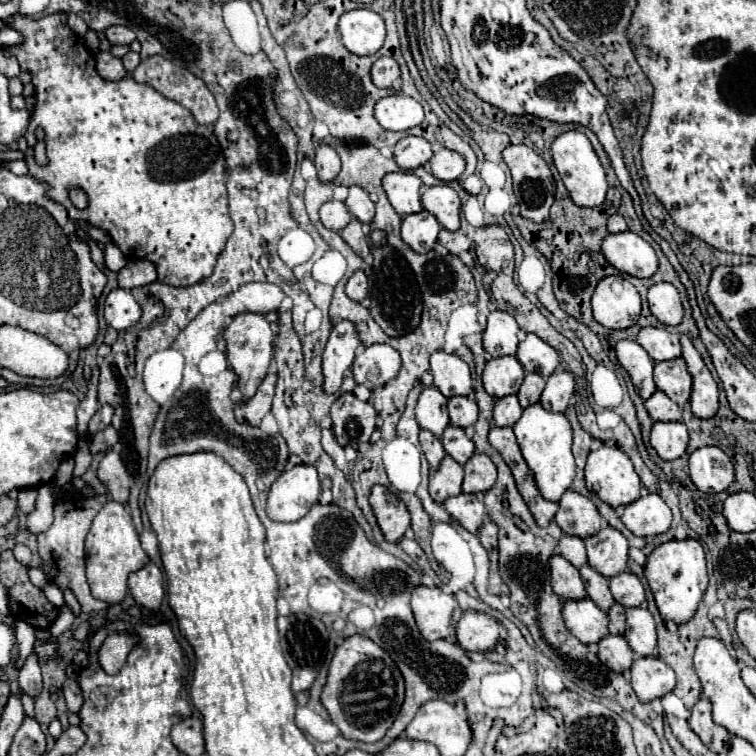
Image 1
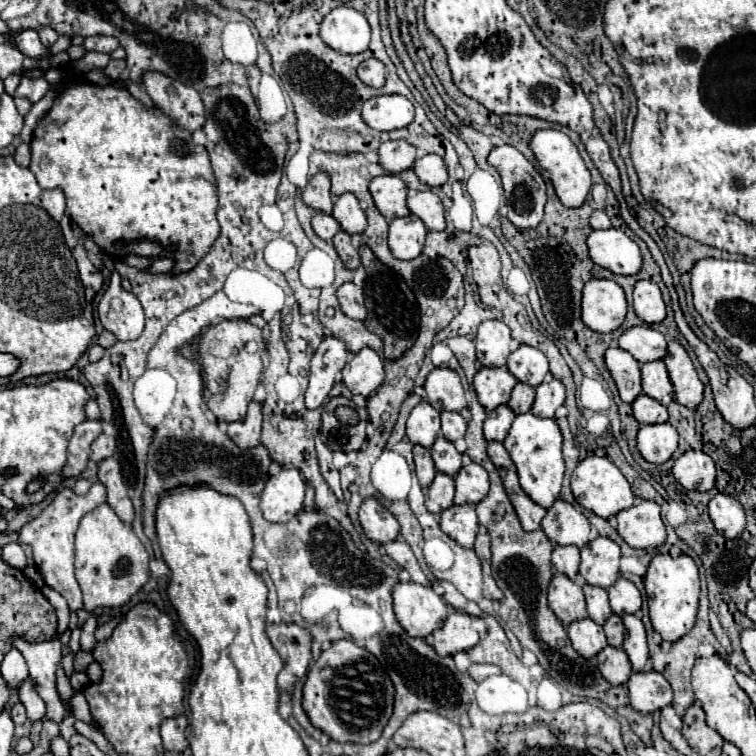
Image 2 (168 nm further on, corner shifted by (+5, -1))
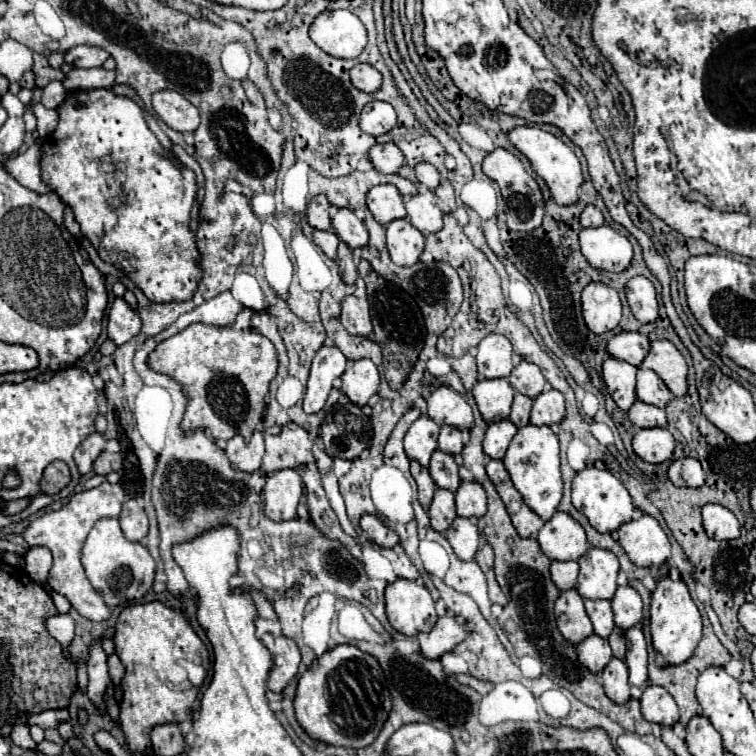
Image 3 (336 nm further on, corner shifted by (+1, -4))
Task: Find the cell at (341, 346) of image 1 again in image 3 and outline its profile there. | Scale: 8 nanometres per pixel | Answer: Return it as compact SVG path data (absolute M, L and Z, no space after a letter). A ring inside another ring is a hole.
M324 345L322 349L318 349L318 353L312 359L304 405L302 405L306 413L318 413L324 407L332 383L344 373L344 367L346 367L346 357L338 347Z

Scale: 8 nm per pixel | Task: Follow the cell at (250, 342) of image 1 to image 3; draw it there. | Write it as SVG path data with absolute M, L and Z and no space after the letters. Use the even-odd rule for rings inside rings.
M194 323L158 343L156 349L148 355L148 367L156 373L170 375L182 385L182 391L188 397L188 405L182 417L182 433L194 433L194 429L210 429L212 439L228 441L234 435L242 435L244 441L250 441L256 425L262 421L268 387L270 381L276 377L278 355L270 339L266 339L258 331L236 331L232 327Z

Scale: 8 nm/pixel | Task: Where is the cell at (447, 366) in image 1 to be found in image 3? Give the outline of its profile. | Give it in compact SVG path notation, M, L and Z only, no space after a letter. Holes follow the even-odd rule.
M438 387L436 391L432 391L426 403L426 415L440 427L454 425L456 429L470 429L474 423L470 405L450 387Z

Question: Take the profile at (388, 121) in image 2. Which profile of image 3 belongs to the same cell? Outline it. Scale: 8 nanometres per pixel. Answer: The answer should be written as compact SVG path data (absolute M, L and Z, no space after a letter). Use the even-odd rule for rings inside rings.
M372 101L366 103L360 113L360 129L368 135L384 135L396 125L396 111L390 103Z

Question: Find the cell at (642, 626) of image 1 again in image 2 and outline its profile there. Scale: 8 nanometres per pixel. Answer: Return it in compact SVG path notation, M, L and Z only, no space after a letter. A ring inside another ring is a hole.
M626 614L624 616L626 636L624 636L624 650L632 662L634 670L644 670L648 664L648 642L646 642L646 630L638 616Z

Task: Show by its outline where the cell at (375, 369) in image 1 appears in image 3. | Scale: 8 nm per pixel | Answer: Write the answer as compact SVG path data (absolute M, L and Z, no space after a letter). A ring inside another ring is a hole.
M370 359L352 361L342 375L342 391L358 407L368 403L368 399L378 391L378 385L380 373Z

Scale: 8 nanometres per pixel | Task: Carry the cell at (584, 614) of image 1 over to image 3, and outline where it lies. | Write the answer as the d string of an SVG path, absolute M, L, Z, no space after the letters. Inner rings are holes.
M590 635L582 643L578 643L576 653L578 653L578 661L592 673L600 673L612 659L612 649L608 641L598 635Z

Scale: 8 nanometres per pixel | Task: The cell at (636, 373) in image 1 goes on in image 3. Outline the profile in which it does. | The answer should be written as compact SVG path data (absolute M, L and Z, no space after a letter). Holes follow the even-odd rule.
M614 357L602 363L602 379L606 389L614 403L624 411L628 411L636 401L636 371L638 369L634 365Z

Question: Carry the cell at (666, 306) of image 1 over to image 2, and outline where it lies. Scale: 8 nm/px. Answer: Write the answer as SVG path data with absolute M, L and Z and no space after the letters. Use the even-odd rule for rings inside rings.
M648 280L636 282L632 298L634 298L634 310L638 318L642 318L646 324L662 322L666 318L666 304L658 284Z

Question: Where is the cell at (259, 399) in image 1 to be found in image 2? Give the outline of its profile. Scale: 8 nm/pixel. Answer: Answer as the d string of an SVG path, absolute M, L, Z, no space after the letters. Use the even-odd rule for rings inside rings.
M252 400L246 418L240 422L230 422L226 432L240 448L252 448L260 442L260 426L262 426L262 404Z

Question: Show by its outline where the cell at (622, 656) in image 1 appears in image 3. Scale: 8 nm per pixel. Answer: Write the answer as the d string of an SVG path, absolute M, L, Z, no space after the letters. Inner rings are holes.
M612 659L604 671L602 671L602 685L606 695L618 703L624 705L630 699L630 685L628 685L628 667L620 659Z

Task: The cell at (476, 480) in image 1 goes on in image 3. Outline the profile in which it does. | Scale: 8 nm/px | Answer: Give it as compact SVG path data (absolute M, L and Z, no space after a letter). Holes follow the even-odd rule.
M476 481L460 483L456 491L458 517L482 517L486 513L486 491Z

